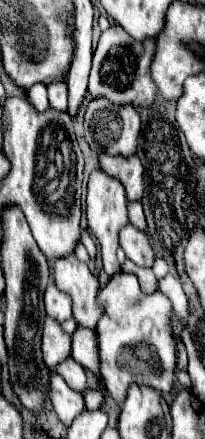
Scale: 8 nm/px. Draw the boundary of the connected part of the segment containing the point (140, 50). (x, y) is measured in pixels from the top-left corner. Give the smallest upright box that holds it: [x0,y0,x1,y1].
[88,25,156,107]

